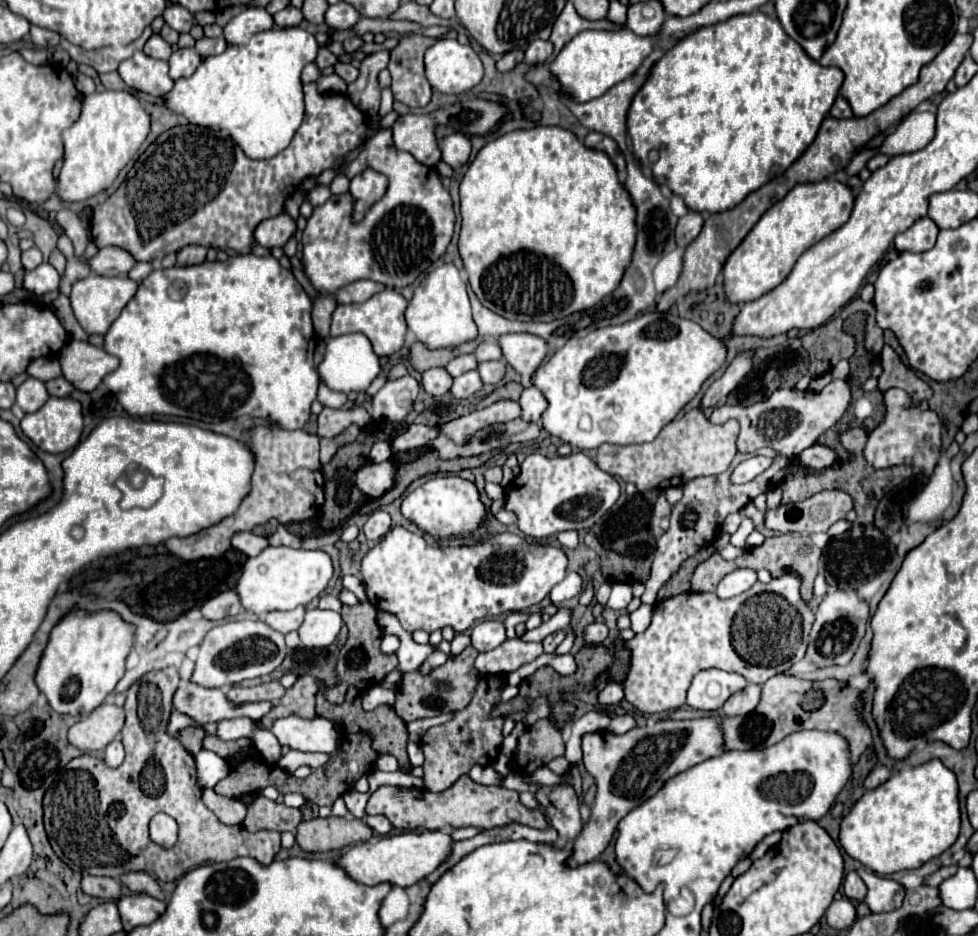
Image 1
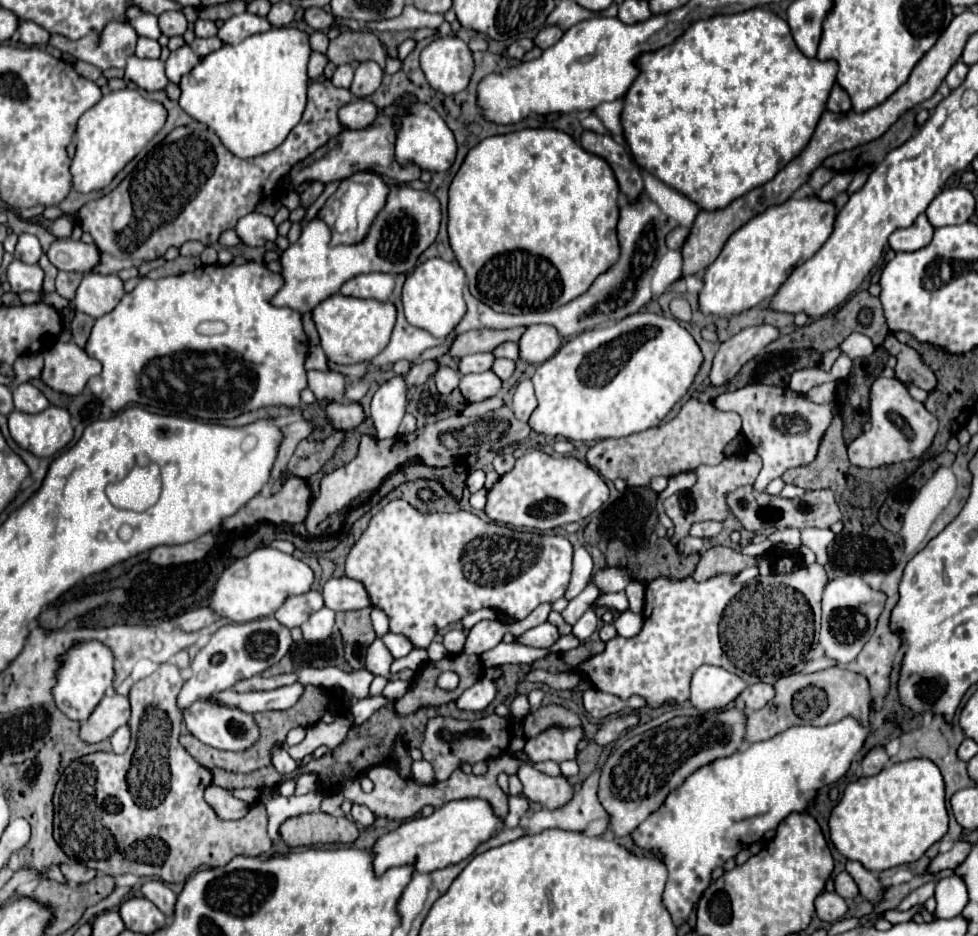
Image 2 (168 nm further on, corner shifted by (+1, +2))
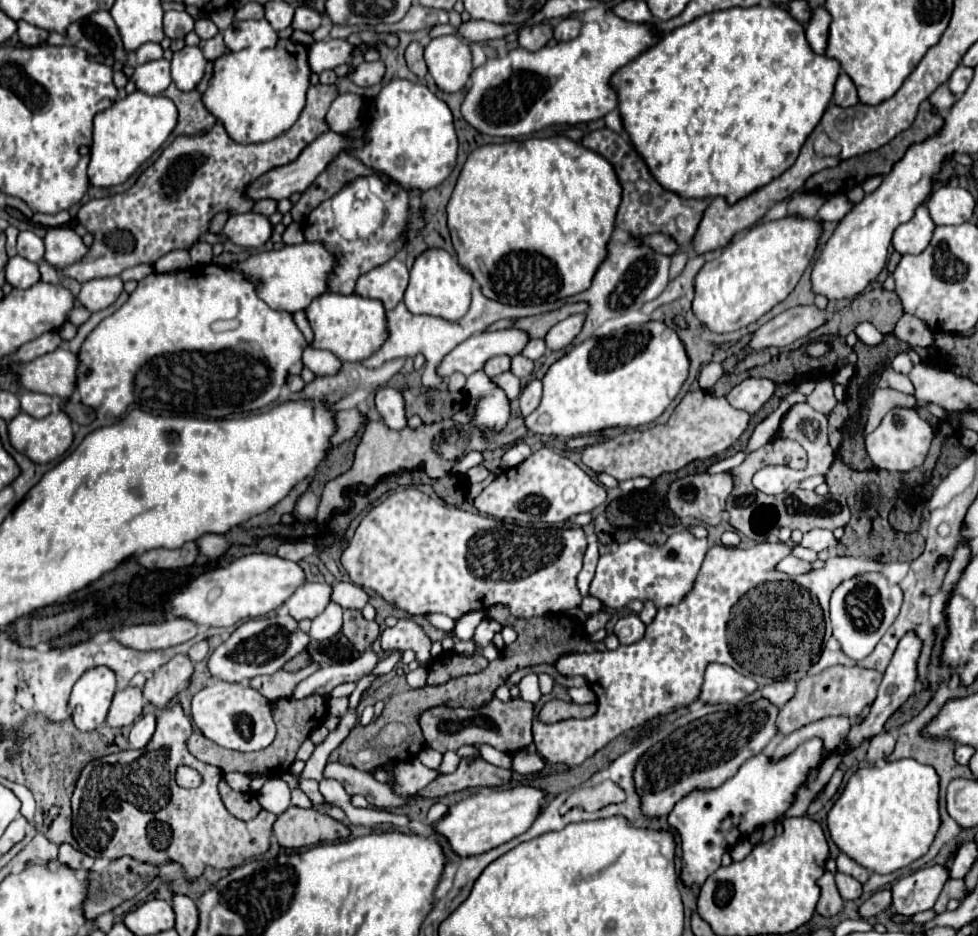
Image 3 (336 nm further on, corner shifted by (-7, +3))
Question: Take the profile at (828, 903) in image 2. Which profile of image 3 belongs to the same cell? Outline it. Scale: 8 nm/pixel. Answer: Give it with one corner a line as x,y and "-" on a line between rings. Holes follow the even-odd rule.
825,871
823,877
819,879
819,887
821,887
821,897
815,911
823,917
837,915
843,909
843,899
835,887
835,875
831,871

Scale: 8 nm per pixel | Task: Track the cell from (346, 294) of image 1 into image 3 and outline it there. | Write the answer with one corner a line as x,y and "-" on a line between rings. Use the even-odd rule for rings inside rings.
391,259
385,265
375,267
373,271
361,275
355,285
355,293
361,297
377,299
385,309
393,309
407,289
409,271
403,261

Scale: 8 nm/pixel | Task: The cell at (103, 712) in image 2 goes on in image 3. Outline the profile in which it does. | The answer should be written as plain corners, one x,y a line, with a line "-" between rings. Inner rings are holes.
127,687
123,691
117,691
107,715
107,725
109,727
133,725
135,719
143,713
143,705
145,699
139,687

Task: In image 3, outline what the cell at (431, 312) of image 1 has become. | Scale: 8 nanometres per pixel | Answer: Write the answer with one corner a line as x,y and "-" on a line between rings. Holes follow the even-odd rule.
427,249
415,259
411,267
411,279
403,303
415,315
435,315
447,321
457,321
469,309
471,285
473,277
445,249

